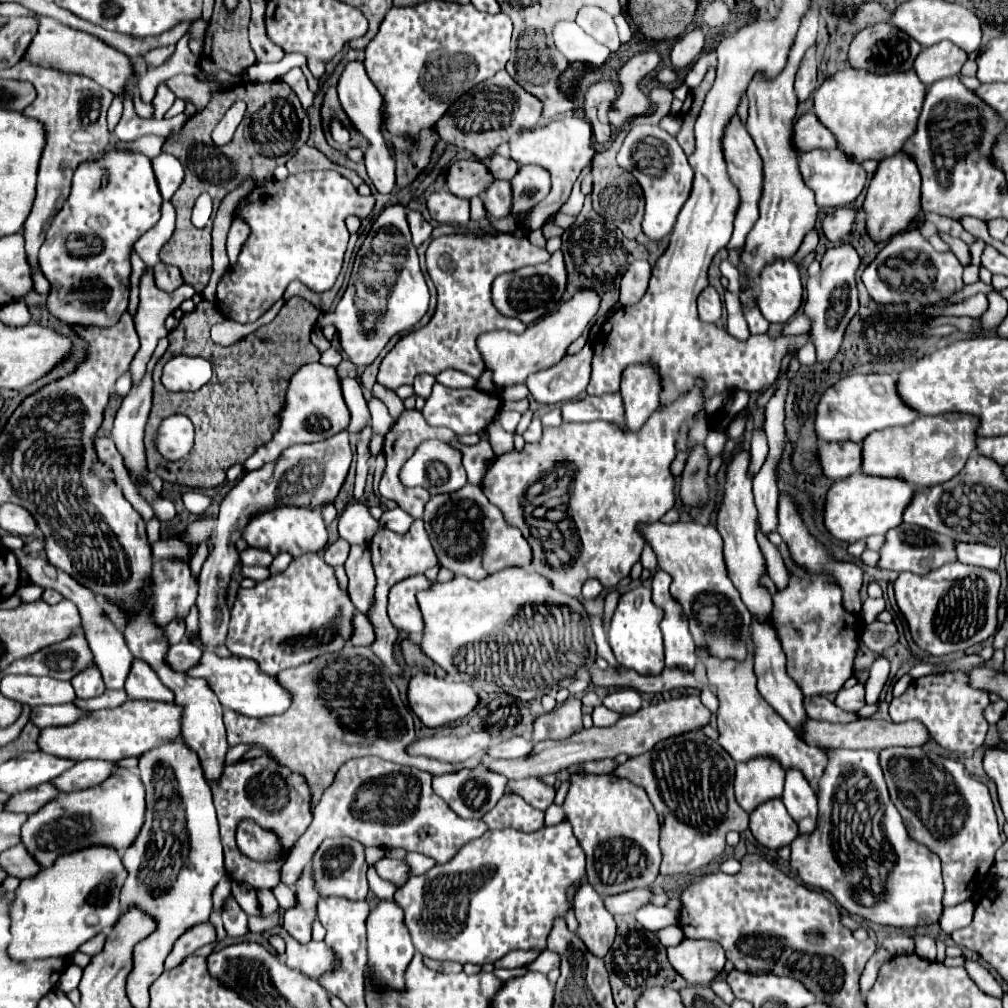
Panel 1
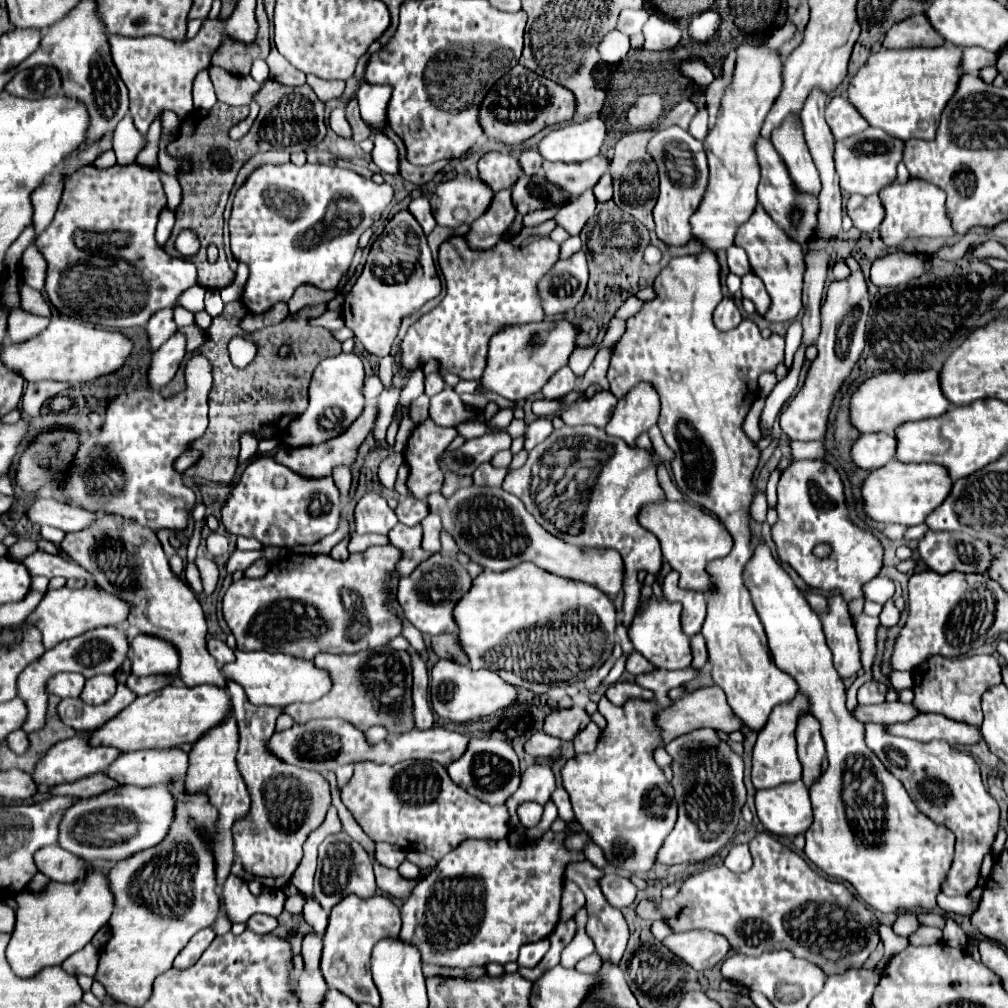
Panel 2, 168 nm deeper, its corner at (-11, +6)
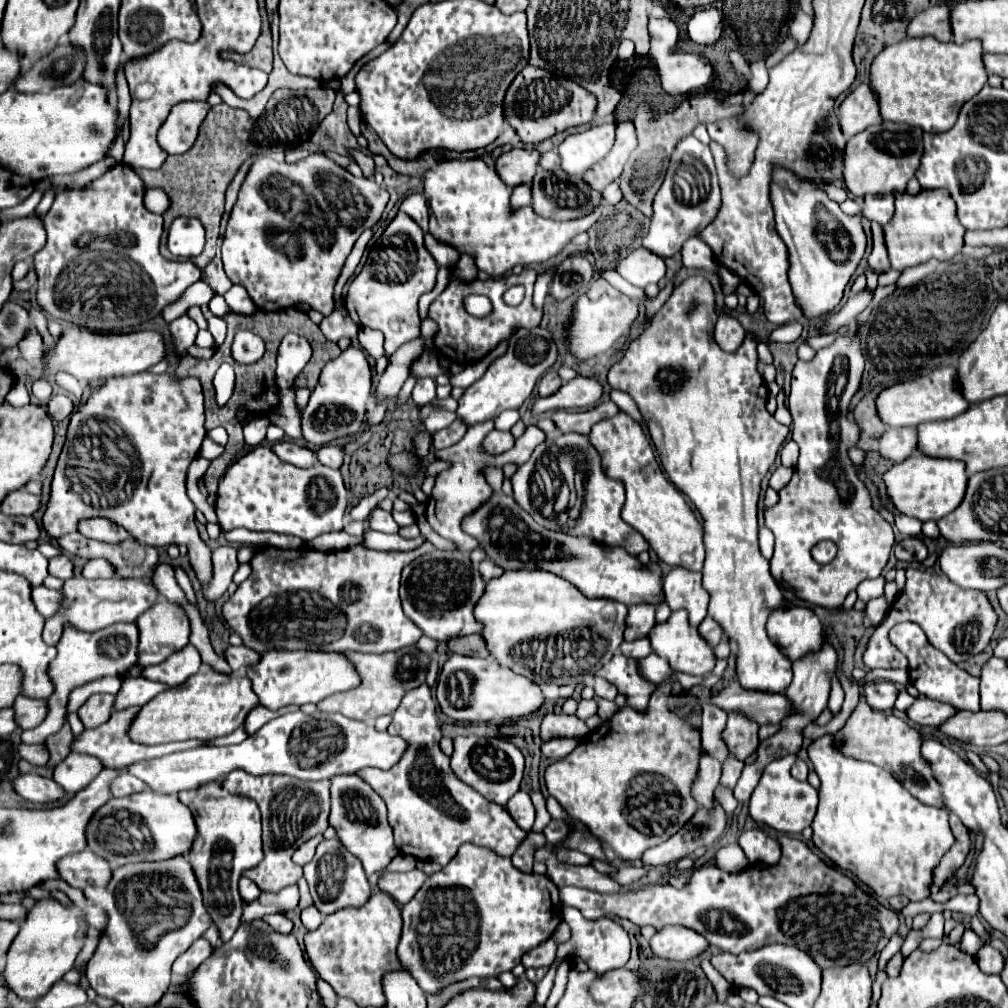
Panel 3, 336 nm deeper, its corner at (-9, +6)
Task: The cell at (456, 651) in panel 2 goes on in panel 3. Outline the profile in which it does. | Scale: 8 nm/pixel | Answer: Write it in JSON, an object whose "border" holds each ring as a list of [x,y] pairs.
{"border":[[[478,634],[450,640],[450,642],[448,642],[448,650],[450,650],[452,654],[466,654],[466,656],[478,656],[478,658],[488,656],[486,646],[482,644],[482,638],[480,638]]]}

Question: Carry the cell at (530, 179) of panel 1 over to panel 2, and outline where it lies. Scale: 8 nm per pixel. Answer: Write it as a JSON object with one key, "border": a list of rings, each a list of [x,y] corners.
{"border":[[[600,152],[598,156],[584,160],[580,164],[564,164],[564,162],[544,162],[546,178],[572,196],[578,196],[586,192],[588,188],[594,188],[594,184],[602,178],[602,174],[608,170],[608,156]]]}

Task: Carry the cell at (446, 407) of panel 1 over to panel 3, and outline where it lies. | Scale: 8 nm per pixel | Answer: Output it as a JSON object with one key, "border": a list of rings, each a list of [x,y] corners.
{"border":[[[436,408],[434,412],[430,412],[426,418],[424,418],[424,426],[428,432],[438,432],[446,426],[450,426],[454,422],[456,414],[454,412],[448,412],[448,410],[442,410],[442,408]]]}

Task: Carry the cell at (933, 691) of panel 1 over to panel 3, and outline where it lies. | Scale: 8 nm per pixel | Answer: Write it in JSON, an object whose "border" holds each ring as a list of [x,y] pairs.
{"border":[[[914,622],[896,624],[890,630],[890,642],[908,658],[908,662],[910,662],[908,676],[920,694],[924,694],[926,698],[950,704],[956,710],[970,710],[970,712],[980,710],[980,704],[978,704],[978,700],[980,700],[980,696],[978,696],[980,678],[968,674],[958,664],[954,664],[946,656],[942,656],[942,652],[934,650],[932,644],[924,638],[924,632],[922,632],[922,628],[918,628],[918,624],[914,624]]]}

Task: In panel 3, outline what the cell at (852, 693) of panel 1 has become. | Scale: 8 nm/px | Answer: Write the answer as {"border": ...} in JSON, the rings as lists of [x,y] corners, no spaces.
{"border":[[[876,680],[876,682],[868,682],[864,686],[864,696],[866,696],[866,702],[874,710],[892,710],[894,700],[898,696],[898,690],[896,690],[896,686],[892,682]]]}

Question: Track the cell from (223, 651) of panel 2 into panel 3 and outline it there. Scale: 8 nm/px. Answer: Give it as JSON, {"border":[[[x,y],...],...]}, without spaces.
{"border":[[[228,646],[224,652],[224,660],[230,664],[230,668],[234,672],[242,672],[246,670],[250,664],[254,664],[254,660],[258,660],[258,652],[246,648],[246,646]]]}

